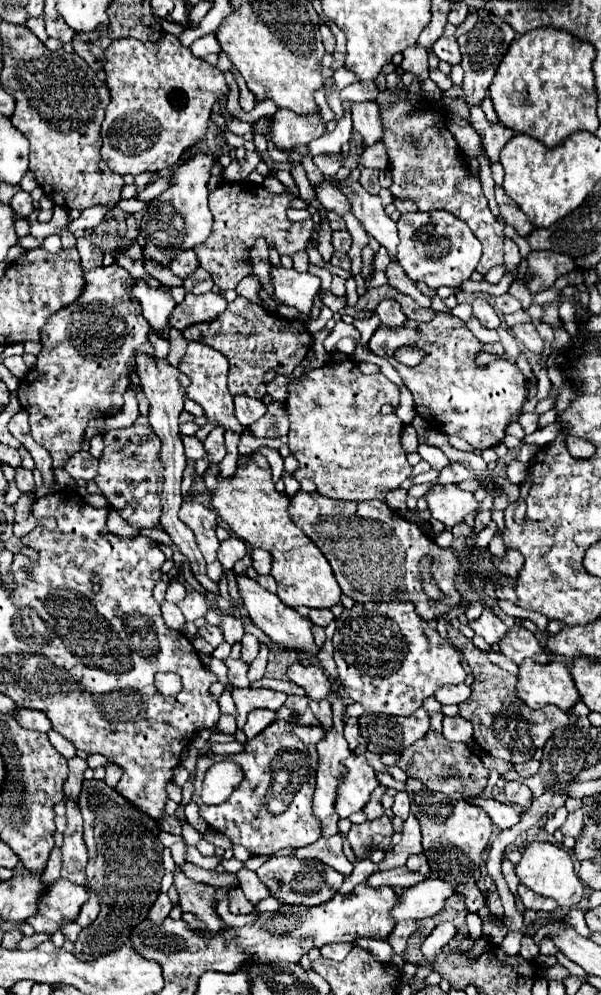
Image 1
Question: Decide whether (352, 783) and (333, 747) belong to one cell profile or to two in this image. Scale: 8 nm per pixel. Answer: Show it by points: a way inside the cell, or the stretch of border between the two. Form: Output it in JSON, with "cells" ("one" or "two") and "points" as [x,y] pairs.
{"cells":"two","points":[[340,819],[336,811],[337,792],[340,790],[341,780],[348,774],[348,768],[345,766],[344,761],[351,754],[354,754]]}

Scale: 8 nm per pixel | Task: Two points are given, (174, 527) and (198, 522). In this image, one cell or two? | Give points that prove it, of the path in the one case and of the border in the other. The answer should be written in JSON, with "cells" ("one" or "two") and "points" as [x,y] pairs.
{"cells":"two","points":[[184,502],[180,507],[180,519],[185,521],[193,531],[197,546],[203,553],[209,578],[213,582],[218,583]]}

